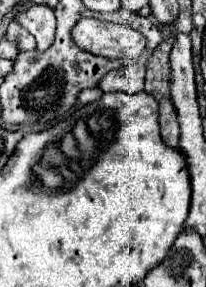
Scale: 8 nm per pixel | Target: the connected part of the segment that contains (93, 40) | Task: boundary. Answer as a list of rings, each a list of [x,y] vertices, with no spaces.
[[[95,18],[79,20],[71,28],[71,38],[81,50],[113,60],[139,58],[147,48],[147,38],[137,30]]]

